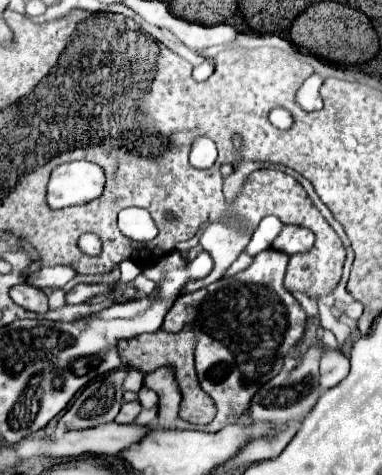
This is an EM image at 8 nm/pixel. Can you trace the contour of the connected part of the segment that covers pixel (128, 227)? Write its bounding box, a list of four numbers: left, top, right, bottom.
[117,208,155,242]

